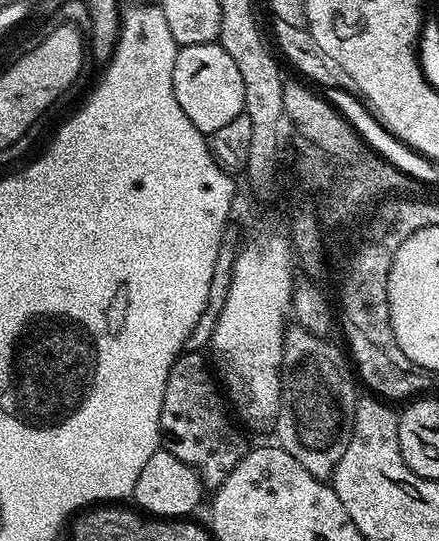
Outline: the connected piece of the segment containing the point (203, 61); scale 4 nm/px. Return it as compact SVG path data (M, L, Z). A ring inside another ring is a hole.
M215 42L179 46L173 64L173 92L177 96L177 104L181 104L181 112L193 120L193 124L205 136L210 136L235 117L243 113L245 104L245 84L241 84L241 72L237 72L237 64L233 64L233 56L225 52L225 48Z

